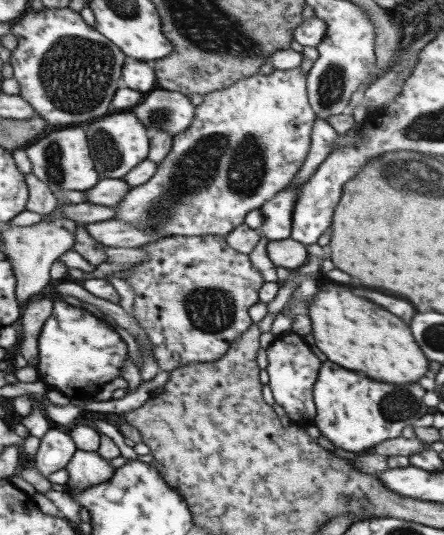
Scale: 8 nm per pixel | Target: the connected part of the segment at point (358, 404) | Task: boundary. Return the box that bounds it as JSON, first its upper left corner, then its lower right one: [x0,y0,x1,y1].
[311,361,427,453]

